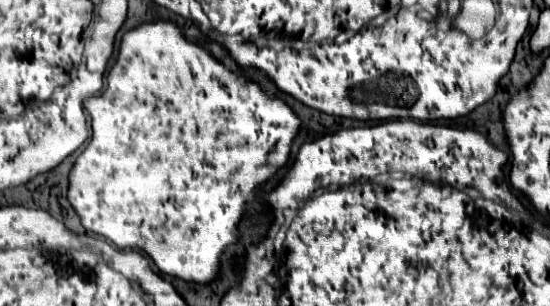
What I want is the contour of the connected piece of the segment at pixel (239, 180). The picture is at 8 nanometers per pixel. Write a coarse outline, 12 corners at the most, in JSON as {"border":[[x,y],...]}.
{"border":[[174,23],[124,35],[68,199],[202,283],[300,119]]}

